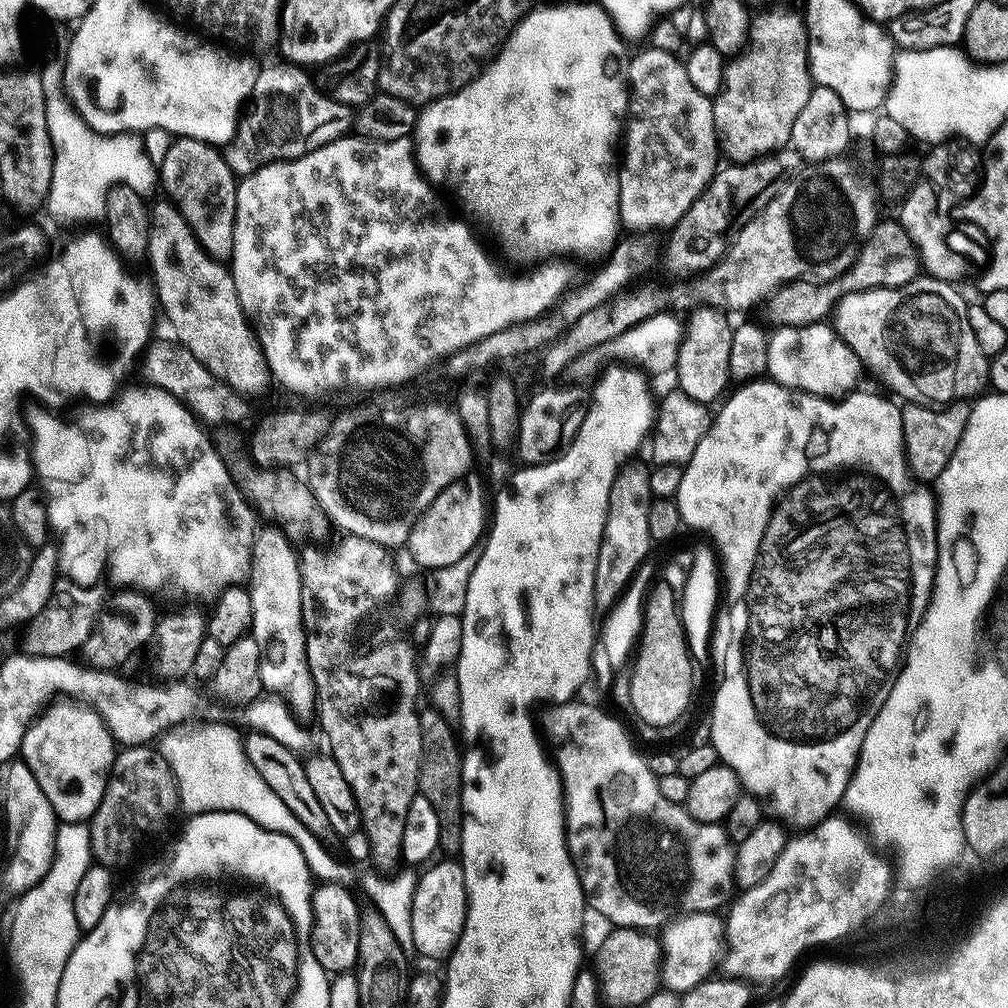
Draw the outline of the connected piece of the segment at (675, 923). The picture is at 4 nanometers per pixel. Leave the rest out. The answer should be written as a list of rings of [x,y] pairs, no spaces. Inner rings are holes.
[[[690,912],[681,915],[679,918],[672,918],[663,925],[662,933],[658,936],[659,950],[662,953],[662,963],[660,965],[660,979],[663,987],[667,991],[683,994],[689,992],[694,986],[698,986],[703,980],[709,979],[713,975],[712,966],[714,960],[718,958],[722,948],[722,935],[724,924],[712,912]]]

